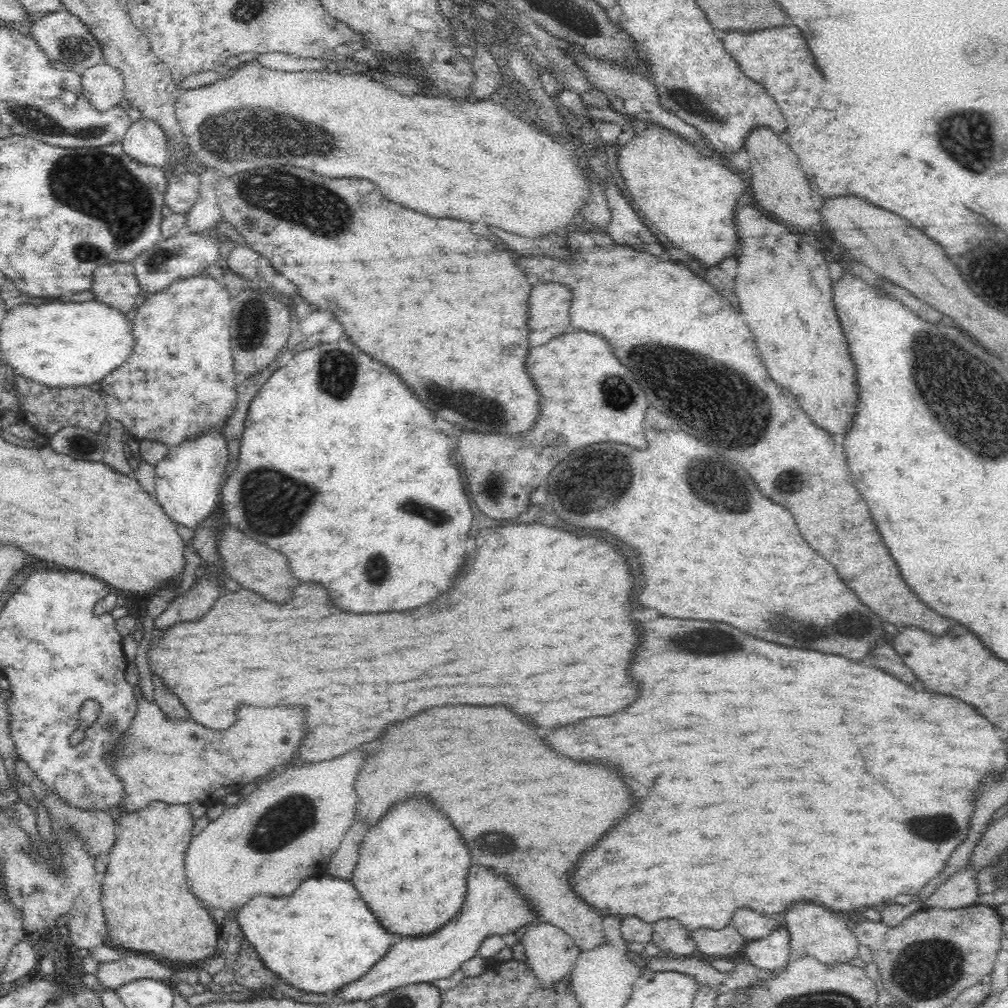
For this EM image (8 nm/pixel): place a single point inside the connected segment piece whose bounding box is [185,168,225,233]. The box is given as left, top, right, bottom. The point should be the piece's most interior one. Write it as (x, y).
(205, 213)

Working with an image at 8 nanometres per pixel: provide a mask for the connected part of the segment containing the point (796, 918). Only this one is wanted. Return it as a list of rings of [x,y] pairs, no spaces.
[[[796,904],[785,914],[786,927],[790,931],[790,948],[800,956],[808,955],[828,965],[844,964],[858,957],[860,941],[854,934],[845,915],[826,910],[814,904]]]

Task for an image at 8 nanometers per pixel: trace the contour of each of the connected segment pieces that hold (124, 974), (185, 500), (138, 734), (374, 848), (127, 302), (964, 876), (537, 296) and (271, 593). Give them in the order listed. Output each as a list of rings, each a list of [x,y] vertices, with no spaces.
[[[126,954],[124,958],[120,960],[114,960],[114,962],[100,962],[101,965],[97,970],[95,976],[97,976],[102,987],[98,986],[98,990],[94,991],[116,991],[124,984],[128,982],[134,982],[143,978],[151,978],[159,981],[170,981],[172,974],[176,972],[184,972],[185,968],[175,968],[166,966],[158,960],[142,956]]]
[[[212,427],[199,437],[170,447],[164,460],[155,464],[154,497],[177,525],[195,528],[220,507],[220,494],[227,475],[228,443],[222,428]]]
[[[140,692],[134,694],[138,705],[134,724],[112,758],[112,768],[124,782],[126,812],[144,809],[153,801],[170,805],[210,802],[220,786],[222,790],[226,786],[238,786],[240,790],[254,778],[296,758],[304,740],[306,710],[300,706],[240,706],[236,724],[222,732],[202,728],[190,716],[182,722],[172,722],[156,702],[140,698]]]
[[[420,796],[398,802],[398,806],[392,806],[380,822],[368,830],[360,846],[360,860],[350,880],[368,908],[378,916],[378,922],[382,922],[397,939],[439,931],[461,911],[466,898],[466,883],[472,866],[470,850],[466,848],[460,832],[452,826],[452,822],[448,822],[448,816],[438,812],[440,810],[430,800]]]
[[[112,262],[98,267],[91,291],[96,301],[131,315],[134,300],[141,287],[135,274],[134,262]]]
[[[963,867],[951,878],[942,882],[934,894],[923,902],[923,906],[952,910],[976,905],[981,895],[978,893],[979,872],[974,868]]]
[[[542,282],[532,288],[530,294],[530,346],[544,346],[560,330],[570,326],[570,306],[572,306],[572,291],[558,282]]]
[[[227,522],[218,532],[218,553],[222,557],[224,575],[239,582],[243,588],[262,594],[270,602],[280,602],[280,604],[290,602],[292,590],[300,582],[294,578],[286,555],[248,537]]]

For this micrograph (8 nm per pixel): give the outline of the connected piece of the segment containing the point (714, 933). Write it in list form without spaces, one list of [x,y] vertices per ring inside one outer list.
[[[733,924],[720,930],[699,928],[690,932],[690,936],[696,941],[696,950],[708,956],[717,957],[738,952],[746,942]]]

